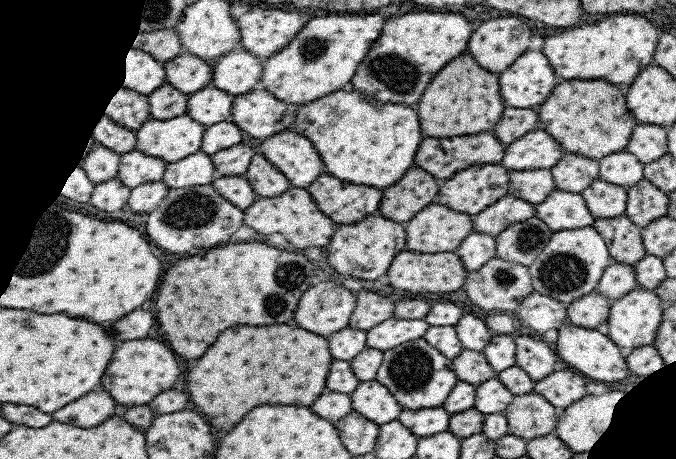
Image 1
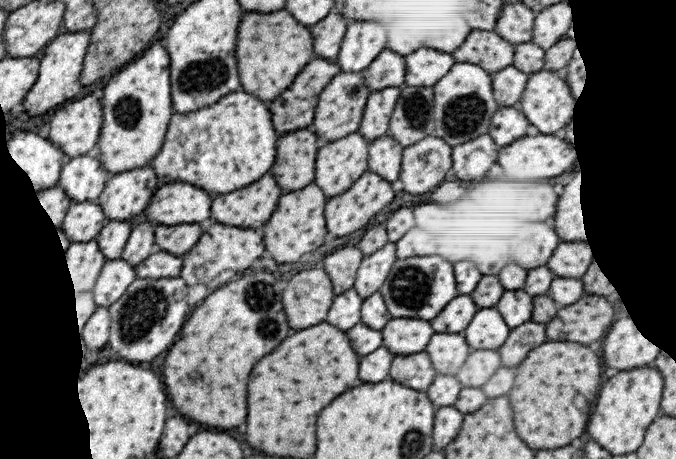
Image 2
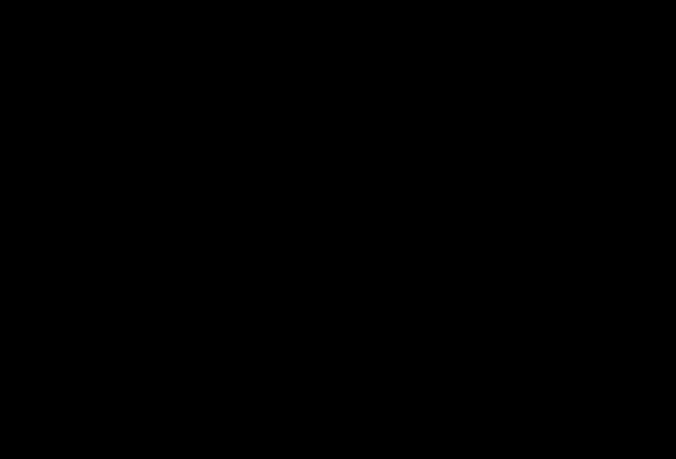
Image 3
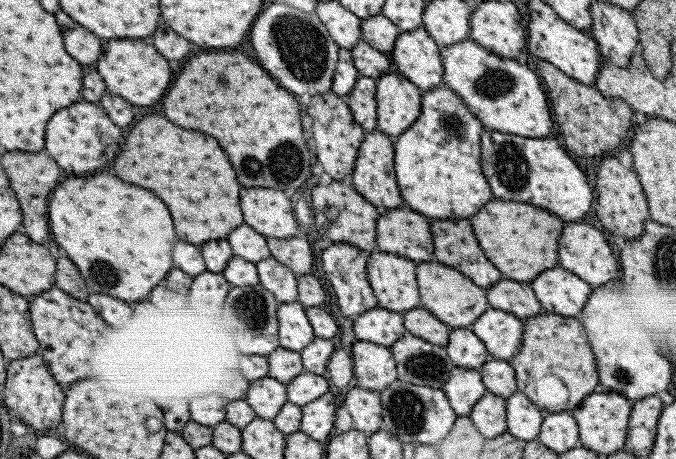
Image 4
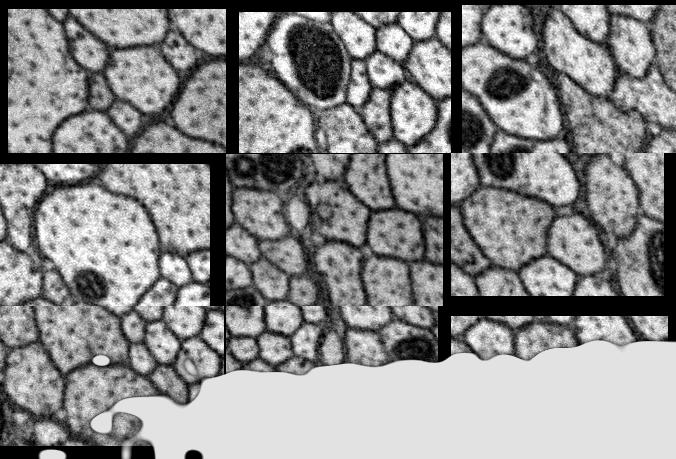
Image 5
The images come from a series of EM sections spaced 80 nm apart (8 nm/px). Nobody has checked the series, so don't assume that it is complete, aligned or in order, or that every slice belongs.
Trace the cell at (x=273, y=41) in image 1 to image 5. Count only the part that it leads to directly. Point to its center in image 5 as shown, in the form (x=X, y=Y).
(x=509, y=27)

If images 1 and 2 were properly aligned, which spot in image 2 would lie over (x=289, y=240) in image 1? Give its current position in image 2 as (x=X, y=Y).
(x=235, y=271)

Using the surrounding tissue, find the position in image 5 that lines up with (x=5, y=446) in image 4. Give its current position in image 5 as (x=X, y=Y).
(x=3, y=433)

